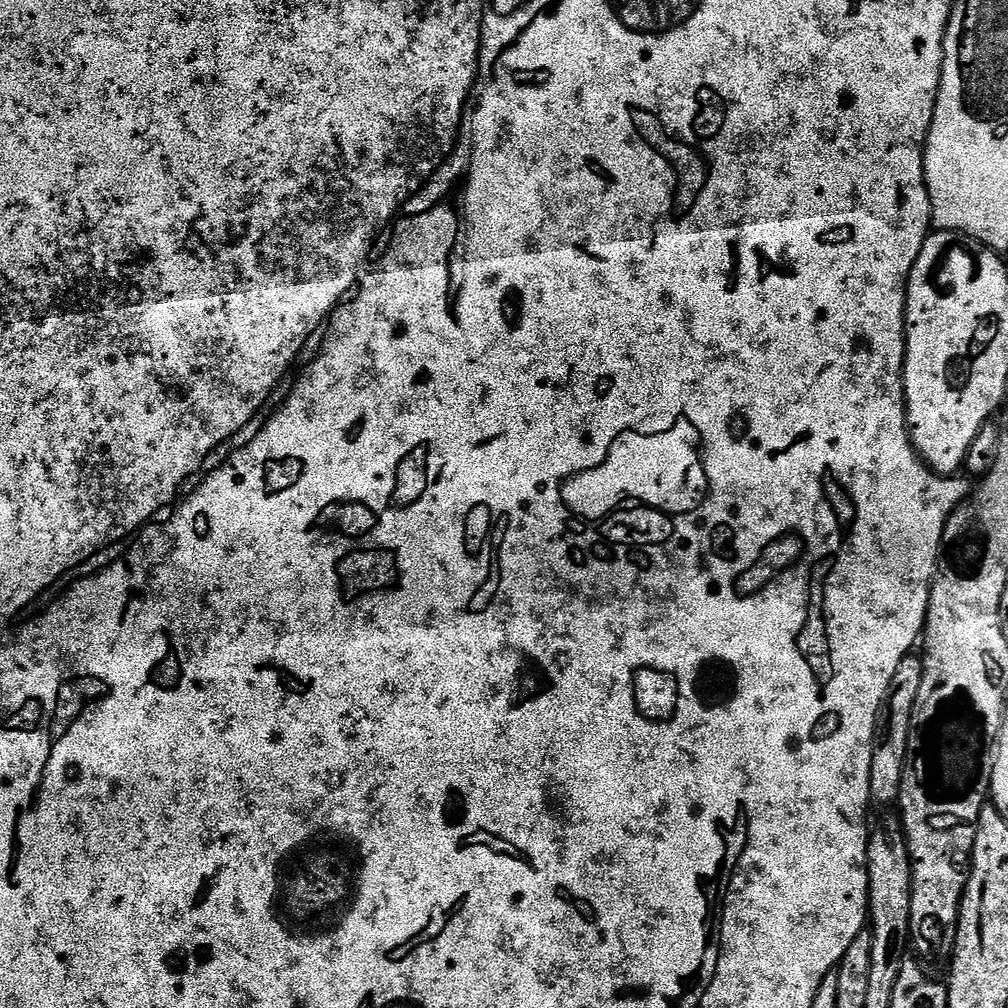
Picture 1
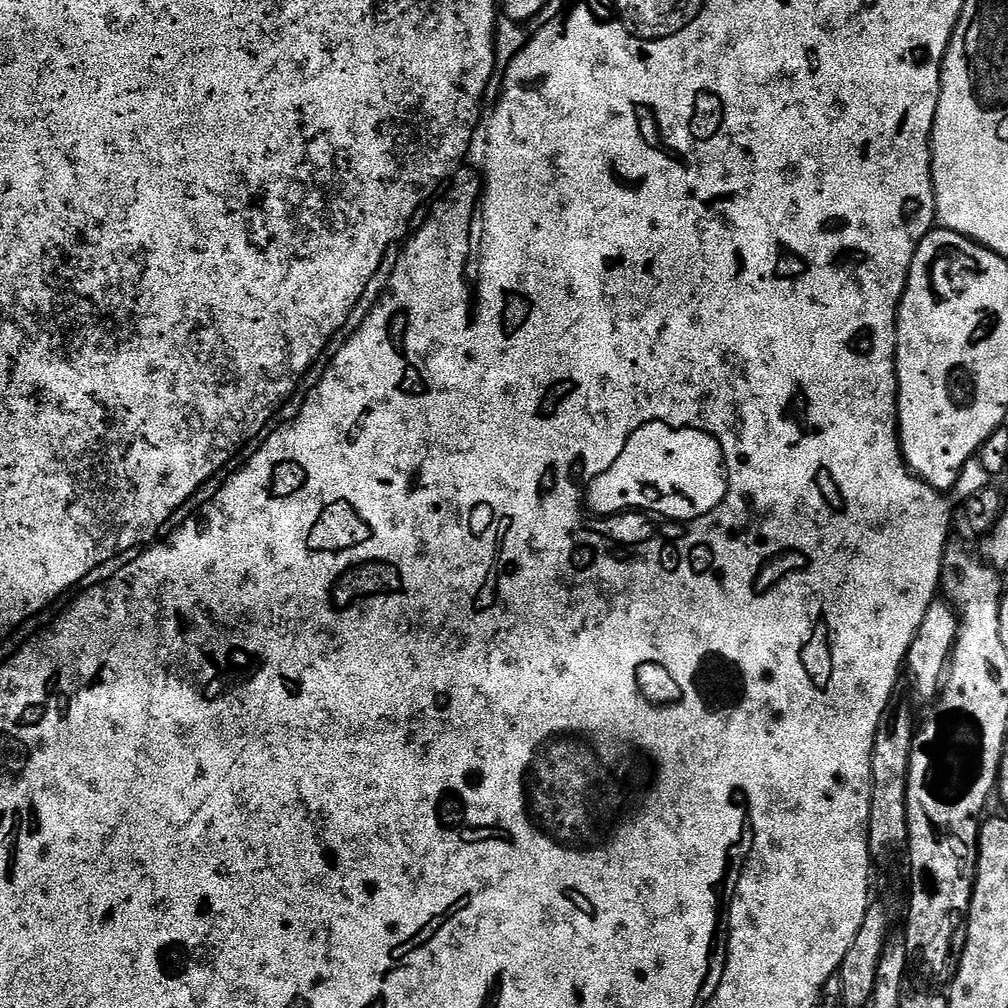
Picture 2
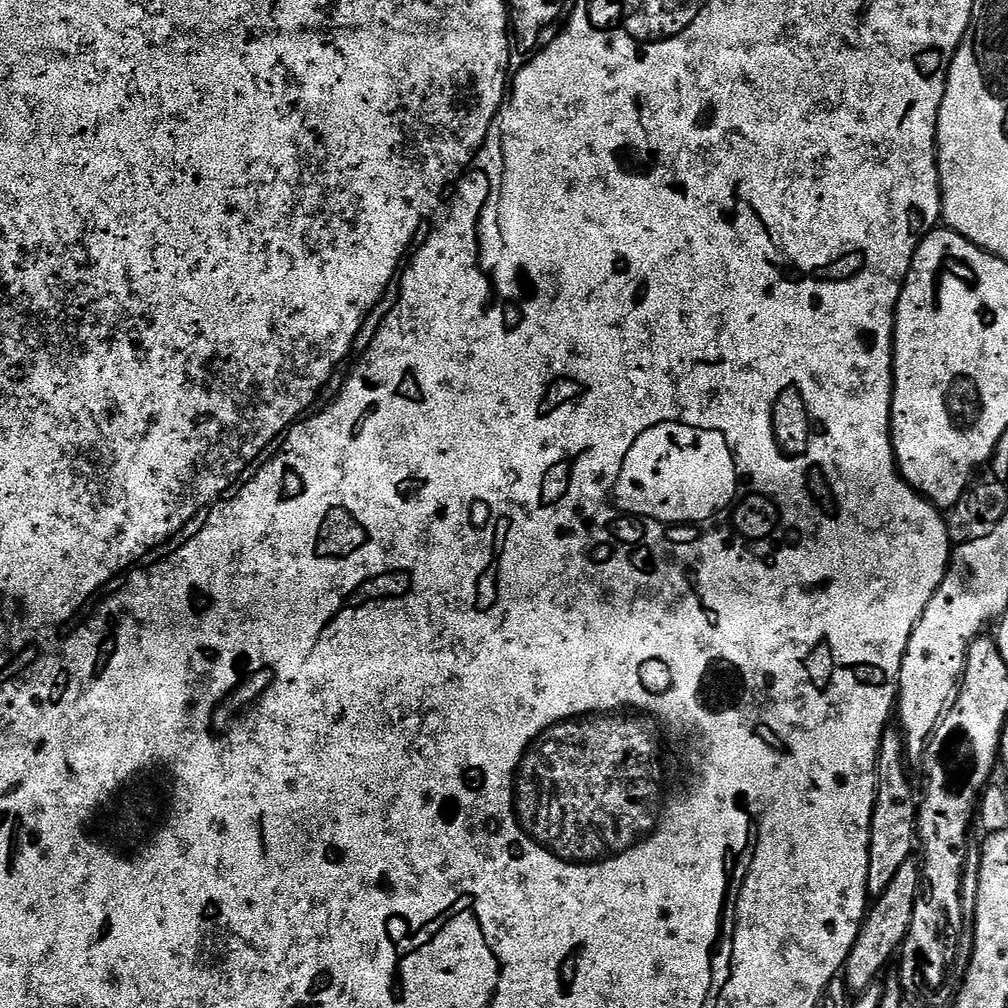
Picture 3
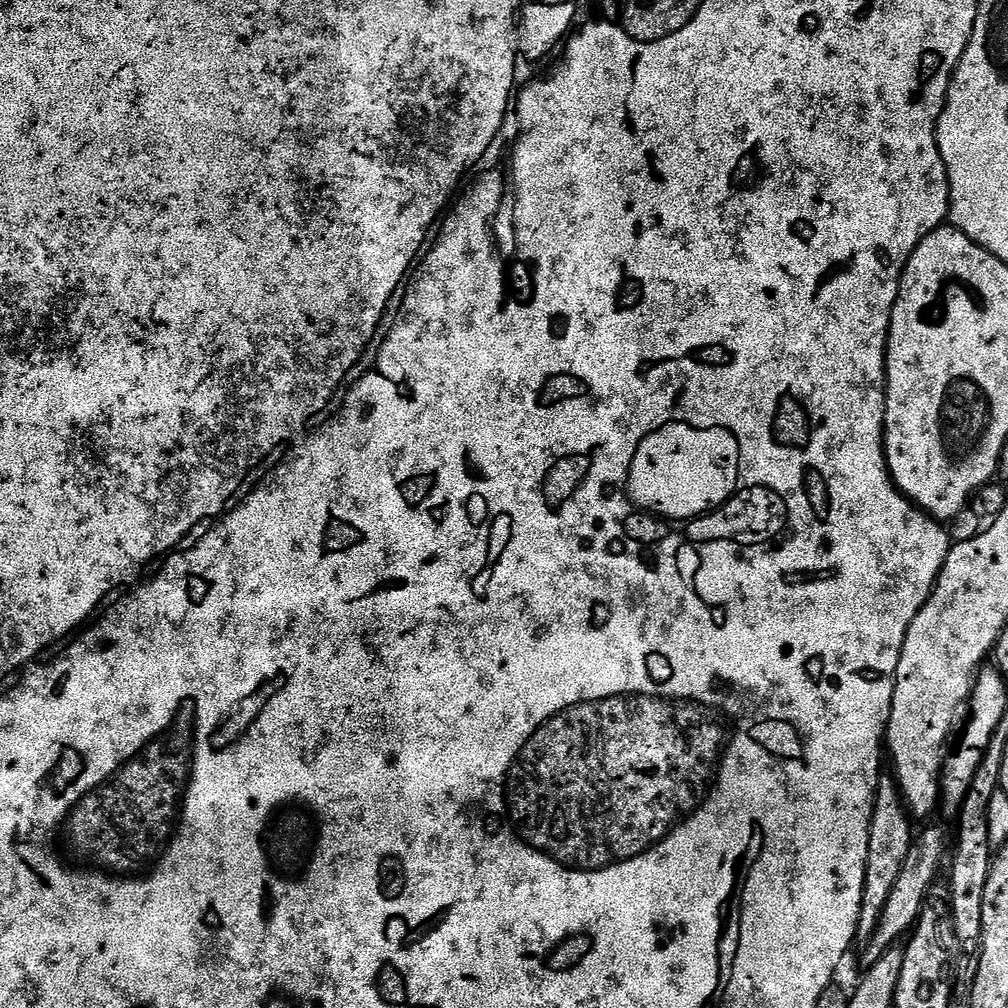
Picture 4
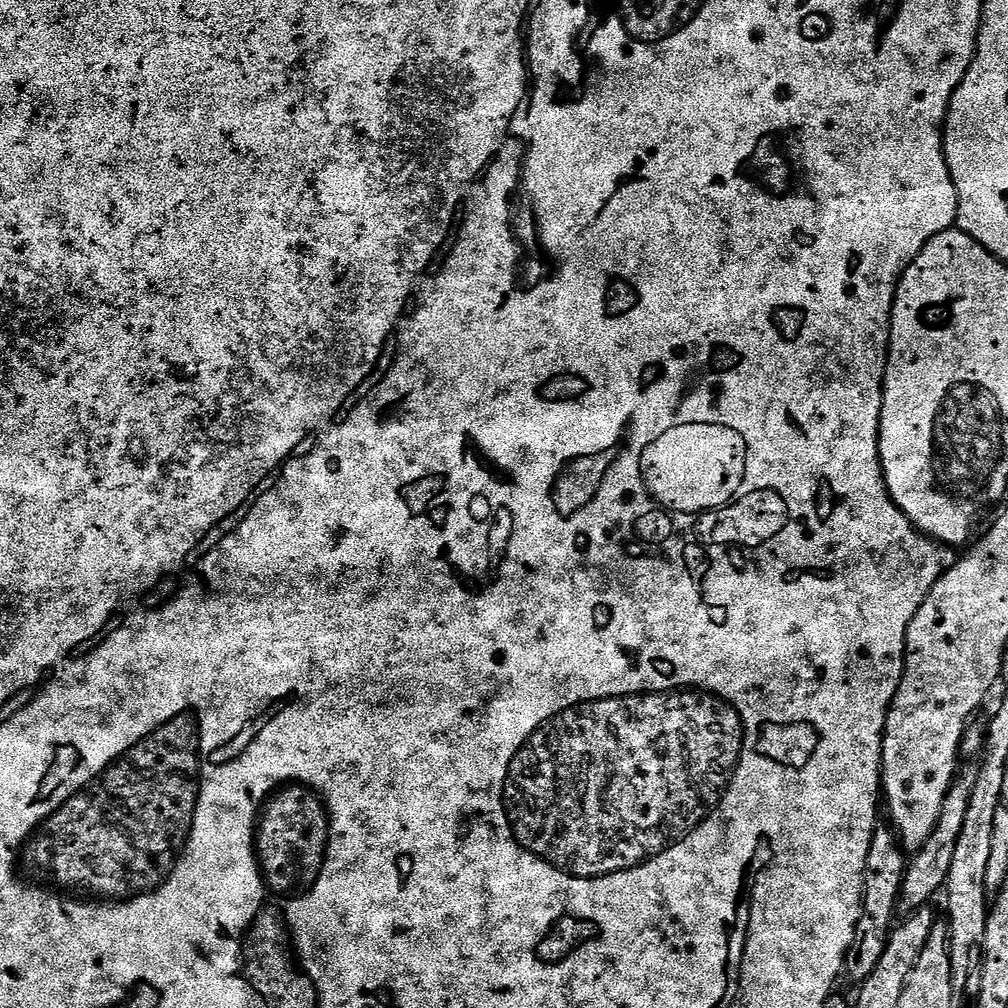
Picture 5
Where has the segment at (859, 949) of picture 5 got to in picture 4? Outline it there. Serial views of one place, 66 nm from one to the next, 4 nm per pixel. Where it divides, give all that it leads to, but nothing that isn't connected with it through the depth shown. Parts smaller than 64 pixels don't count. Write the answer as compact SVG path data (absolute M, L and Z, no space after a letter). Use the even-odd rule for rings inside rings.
M881 775L874 798L870 846L866 850L866 878L862 890L862 910L856 927L855 943L857 945L863 946L870 942L878 926L878 918L882 918L882 910L890 899L890 890L894 890L894 882L898 882L898 874L902 874L902 865L906 862L906 854L914 839L912 823L914 823L913 817L905 805L895 776Z

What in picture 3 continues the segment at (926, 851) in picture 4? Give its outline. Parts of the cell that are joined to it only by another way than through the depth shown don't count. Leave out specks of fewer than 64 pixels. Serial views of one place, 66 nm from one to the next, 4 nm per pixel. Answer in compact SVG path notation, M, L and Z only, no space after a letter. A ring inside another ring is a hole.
M916 858L905 862L894 874L890 886L886 886L886 890L871 901L862 926L858 930L858 938L854 938L854 946L842 969L844 984L849 993L862 993L871 984L877 983L885 975L884 967L891 960L893 963L894 957L899 953L910 930L910 918L914 918L916 900L920 897L921 867L921 861Z

